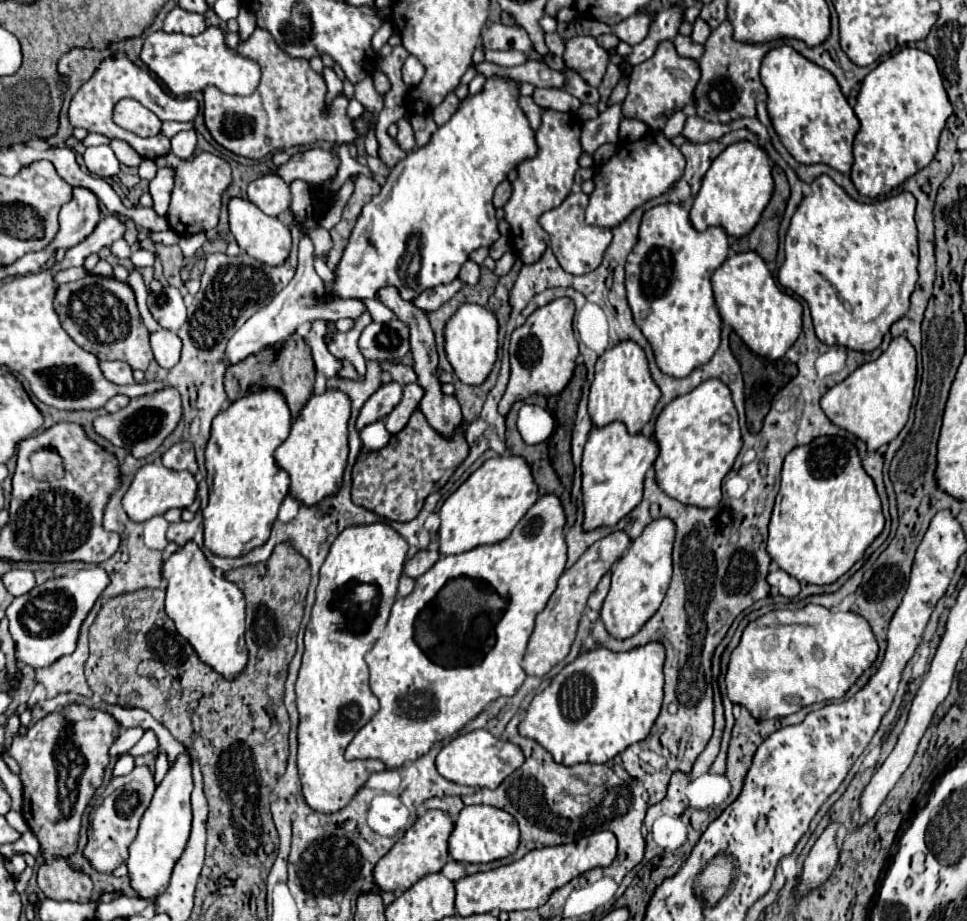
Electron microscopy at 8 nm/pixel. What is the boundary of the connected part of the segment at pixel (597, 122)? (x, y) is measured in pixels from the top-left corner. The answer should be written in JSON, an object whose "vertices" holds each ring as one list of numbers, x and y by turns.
{"vertices":[[608,105,604,113,600,113,592,121,584,121,582,125,582,149,586,153,594,153,604,143,618,143,618,123,622,119,620,105]]}

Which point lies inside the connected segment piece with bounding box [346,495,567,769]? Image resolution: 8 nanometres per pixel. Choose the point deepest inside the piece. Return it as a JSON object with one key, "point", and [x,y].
{"point":[420,702]}

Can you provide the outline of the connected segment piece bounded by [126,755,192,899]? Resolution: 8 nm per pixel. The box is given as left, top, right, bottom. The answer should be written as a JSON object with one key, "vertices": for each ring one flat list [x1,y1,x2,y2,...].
{"vertices":[[180,755,178,761,168,769,164,781,156,787,152,803,140,821,138,837,130,845,130,857,126,861,128,877,130,877,132,889,142,899,158,899,160,893,164,893,164,889,168,887,172,869,186,849,186,843,190,837,190,823,192,823,190,791,192,791,190,761,186,755]]}

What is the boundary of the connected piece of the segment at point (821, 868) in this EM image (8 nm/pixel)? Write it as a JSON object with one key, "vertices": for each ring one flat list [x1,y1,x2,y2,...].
{"vertices":[[830,823,826,827,826,831,820,835,820,839,814,843,812,851,808,853,806,861,804,861,804,873,802,873,802,881,796,887,798,895,804,895,806,891,822,885,828,875,832,873,832,869,836,867,838,861,838,841,836,841,836,831,840,829,838,823]]}

